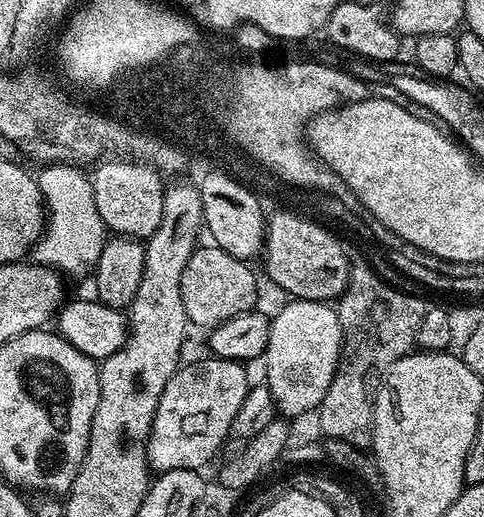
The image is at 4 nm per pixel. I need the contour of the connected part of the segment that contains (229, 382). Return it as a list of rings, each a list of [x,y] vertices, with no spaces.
[[[209,358],[210,360],[198,360],[195,364],[189,362],[183,363],[178,371],[168,382],[168,386],[164,386],[164,394],[160,394],[158,405],[156,406],[156,414],[154,421],[150,427],[150,437],[148,438],[148,446],[146,447],[146,463],[150,465],[155,473],[161,474],[168,470],[176,470],[177,468],[192,468],[195,470],[205,469],[205,464],[217,454],[222,448],[222,443],[228,440],[230,436],[230,427],[232,426],[232,418],[236,418],[236,410],[240,410],[240,402],[244,402],[244,394],[252,387],[252,380],[246,377],[246,372],[241,363],[237,360],[219,360],[217,358]]]

